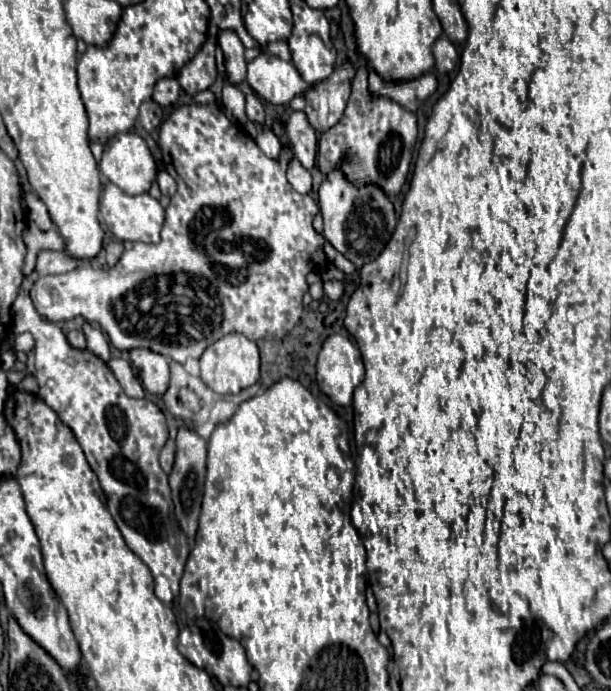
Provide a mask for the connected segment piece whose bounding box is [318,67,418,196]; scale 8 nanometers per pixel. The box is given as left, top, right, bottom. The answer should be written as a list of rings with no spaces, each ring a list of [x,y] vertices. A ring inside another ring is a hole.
[[[360,67],[352,80],[352,96],[342,120],[320,136],[318,166],[322,174],[328,174],[336,168],[338,160],[348,154],[350,162],[344,164],[344,172],[352,182],[358,186],[372,182],[382,186],[388,196],[394,196],[406,182],[416,136],[418,126],[414,112],[404,110],[389,98],[372,96],[368,90],[368,69]]]

